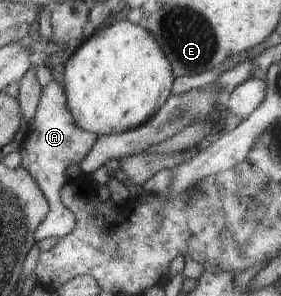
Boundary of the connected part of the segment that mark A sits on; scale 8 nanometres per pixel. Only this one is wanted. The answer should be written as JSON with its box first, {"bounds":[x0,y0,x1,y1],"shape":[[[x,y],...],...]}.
{"bounds":[19,81,96,269],"shape":[[[49,81],[45,87],[42,87],[37,107],[33,119],[30,123],[31,135],[29,139],[23,141],[21,149],[19,149],[20,166],[31,175],[31,179],[35,181],[35,185],[39,187],[39,191],[43,193],[48,203],[48,212],[45,219],[36,227],[34,231],[33,246],[29,249],[29,255],[26,255],[21,269],[33,269],[35,261],[37,261],[37,243],[46,237],[65,237],[67,233],[71,233],[75,219],[73,219],[71,211],[63,205],[59,193],[61,187],[70,182],[64,174],[67,166],[78,164],[87,152],[91,149],[91,145],[95,143],[96,135],[81,129],[75,125],[69,109],[66,105],[66,95],[63,88],[53,81]]]}

